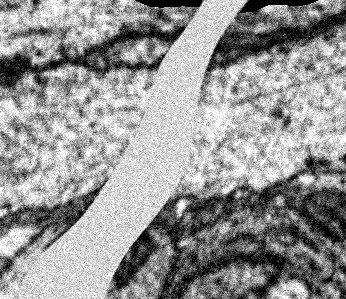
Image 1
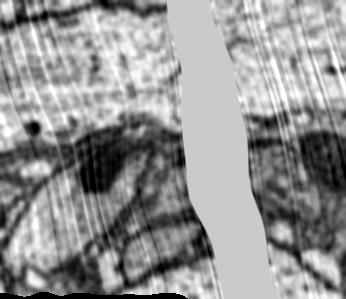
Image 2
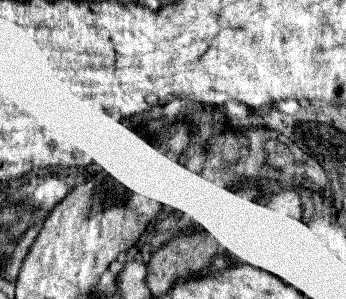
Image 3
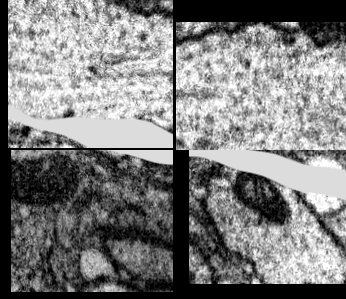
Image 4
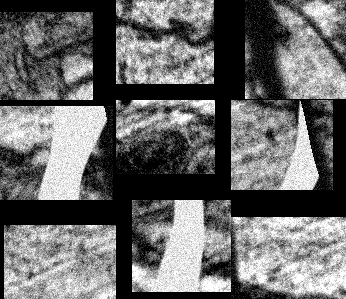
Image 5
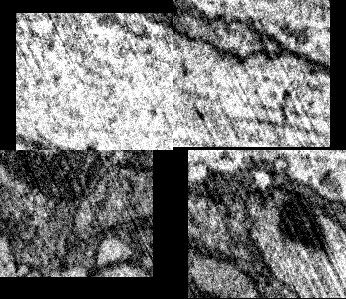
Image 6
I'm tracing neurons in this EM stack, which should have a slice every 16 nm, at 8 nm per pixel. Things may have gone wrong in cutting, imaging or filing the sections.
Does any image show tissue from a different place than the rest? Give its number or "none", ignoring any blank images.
none

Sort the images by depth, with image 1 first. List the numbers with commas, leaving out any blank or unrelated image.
1, 4, 5, 6, 3, 2

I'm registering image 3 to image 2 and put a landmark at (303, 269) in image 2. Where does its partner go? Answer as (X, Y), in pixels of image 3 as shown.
(287, 288)

